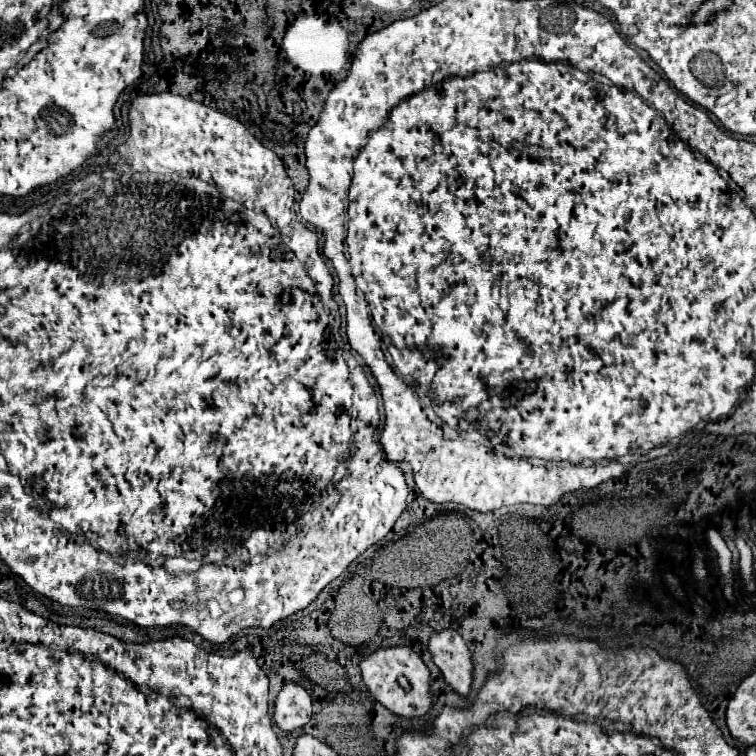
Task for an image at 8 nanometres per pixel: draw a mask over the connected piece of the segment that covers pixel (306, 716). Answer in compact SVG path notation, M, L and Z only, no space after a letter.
M294 681L284 683L280 689L276 703L274 703L274 723L286 731L292 733L296 729L302 729L312 717L312 699L308 691Z

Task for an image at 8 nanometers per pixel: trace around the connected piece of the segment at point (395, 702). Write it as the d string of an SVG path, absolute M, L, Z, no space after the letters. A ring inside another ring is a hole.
M392 645L370 653L366 659L360 661L360 673L364 685L374 695L374 699L380 701L392 713L402 717L422 717L428 713L432 705L430 671L420 659L420 655L414 653L410 647Z

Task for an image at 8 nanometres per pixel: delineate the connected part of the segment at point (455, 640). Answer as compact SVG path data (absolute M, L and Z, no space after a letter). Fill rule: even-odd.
M454 627L434 631L430 635L428 649L444 681L456 693L468 695L472 681L472 661L470 661L470 649L464 643L462 635Z

